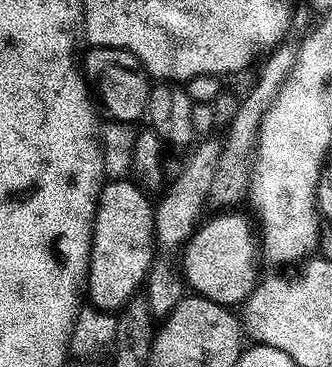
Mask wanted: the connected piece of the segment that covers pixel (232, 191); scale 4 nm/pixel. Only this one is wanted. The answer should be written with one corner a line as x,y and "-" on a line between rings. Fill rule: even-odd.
285,46
277,47
275,50
267,53
268,61
260,68
260,77
256,80
256,85
248,92
248,97
243,97
240,100
238,110
234,114
234,118
226,126
228,132
225,136
222,136
222,143
220,146
220,153
218,154
218,166
214,170
214,179
210,182
210,190
208,191
208,204
214,206
217,204
217,209
224,210
227,204
236,204
241,199
245,199
246,191
248,188
248,182
250,179
250,167
254,159
254,151
258,144
258,135
260,130
261,118
264,116
268,106
273,98
276,97
278,89
285,77
288,76
290,69
292,69
292,62
294,59
293,49
290,47
284,48

